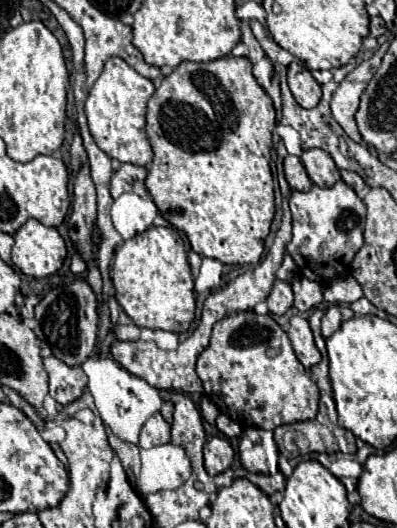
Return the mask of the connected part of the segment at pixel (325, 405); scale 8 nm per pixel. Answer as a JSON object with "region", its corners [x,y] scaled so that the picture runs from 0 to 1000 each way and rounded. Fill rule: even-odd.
{"region":[[[824,680],[804,684],[798,691],[783,695],[783,718],[798,725],[798,733],[809,737],[809,759],[804,759],[804,782],[788,797],[763,797],[753,805],[703,805],[688,820],[693,820],[693,839],[703,847],[703,858],[718,862],[723,869],[743,869],[753,862],[773,862],[773,858],[849,858],[859,854],[866,860],[892,860],[899,854],[897,828],[884,816],[864,813],[849,805],[851,782],[839,759],[839,741],[834,741],[834,725],[829,725],[829,710],[824,710]],[[844,814],[854,826],[844,828]]]}

